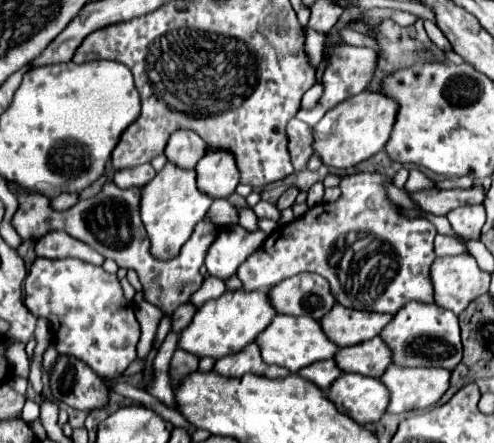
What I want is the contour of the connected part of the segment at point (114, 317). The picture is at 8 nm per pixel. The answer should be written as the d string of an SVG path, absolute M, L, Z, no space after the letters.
M38 257L24 281L24 305L36 317L50 321L58 355L68 355L84 361L102 377L116 379L136 359L136 345L140 339L140 323L134 313L134 303L128 303L114 273L104 273L102 267L84 263L80 259L42 259Z

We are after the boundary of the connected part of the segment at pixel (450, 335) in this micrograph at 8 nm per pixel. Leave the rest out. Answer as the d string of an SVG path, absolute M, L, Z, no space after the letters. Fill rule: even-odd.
M412 301L402 307L384 327L380 339L390 347L392 363L400 367L442 367L452 371L462 359L458 317L452 311L440 309L432 303Z

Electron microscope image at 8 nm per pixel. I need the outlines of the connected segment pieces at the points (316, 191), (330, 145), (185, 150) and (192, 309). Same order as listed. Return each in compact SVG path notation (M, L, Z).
M322 182L315 183L309 190L307 194L307 205L312 208L320 203L322 203L325 187Z
M364 91L348 101L342 101L334 109L330 109L324 119L314 127L314 151L322 157L322 163L332 167L352 167L378 151L382 151L392 133L394 121L398 113L398 101L380 93L380 91Z
M176 131L166 143L164 155L180 169L194 169L202 155L206 155L206 143L192 131Z
M184 303L184 305L180 305L174 313L172 313L172 329L176 331L176 333L180 333L180 329L184 329L190 321L192 321L192 317L194 317L194 313L198 311L198 307L194 305L194 303Z

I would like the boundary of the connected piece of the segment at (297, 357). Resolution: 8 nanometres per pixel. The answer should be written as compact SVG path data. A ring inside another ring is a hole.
M276 315L272 319L272 323L260 333L260 337L256 337L254 343L260 347L262 359L268 365L286 367L290 373L296 373L310 363L316 363L322 359L332 359L336 349L338 349L324 335L318 321L312 321L312 317L288 317L288 315Z

